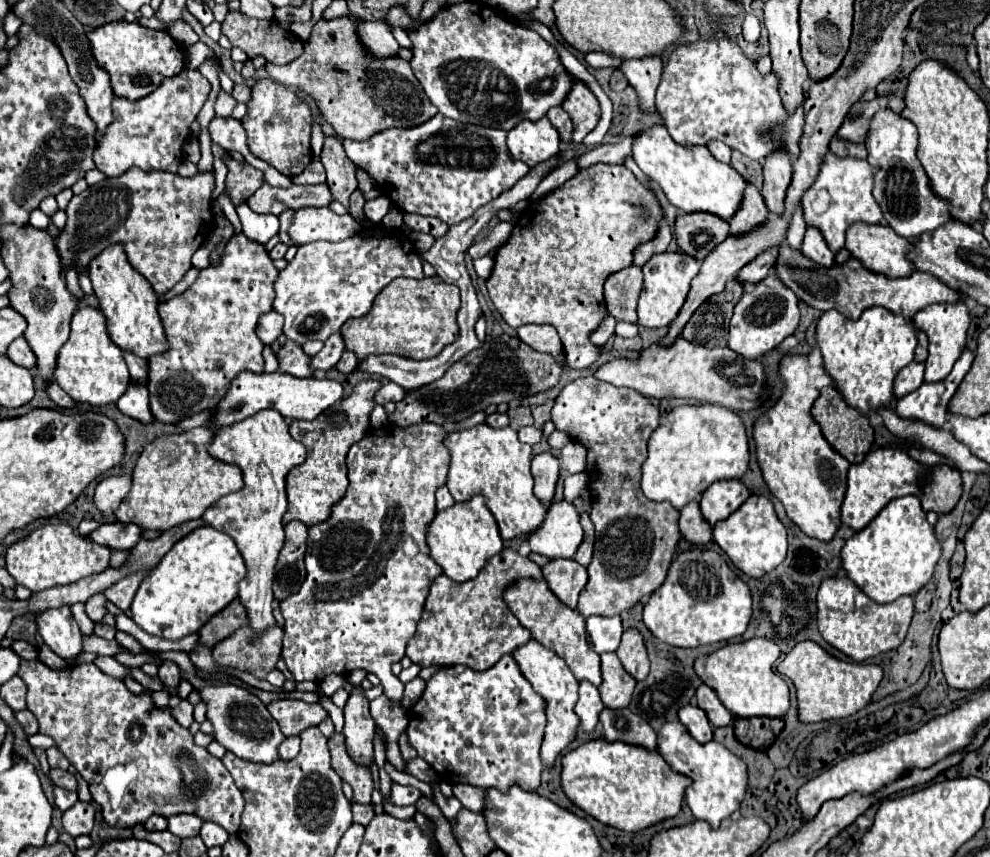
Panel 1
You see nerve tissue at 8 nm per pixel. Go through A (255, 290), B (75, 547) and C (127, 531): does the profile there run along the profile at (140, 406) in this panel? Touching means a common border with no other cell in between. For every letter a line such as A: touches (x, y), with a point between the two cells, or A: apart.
A: touches (149, 403)
B: apart
C: apart

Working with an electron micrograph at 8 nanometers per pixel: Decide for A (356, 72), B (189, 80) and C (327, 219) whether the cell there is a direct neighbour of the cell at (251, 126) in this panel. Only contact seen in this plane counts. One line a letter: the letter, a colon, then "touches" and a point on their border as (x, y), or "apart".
A: touches (284, 84)
B: apart
C: apart

